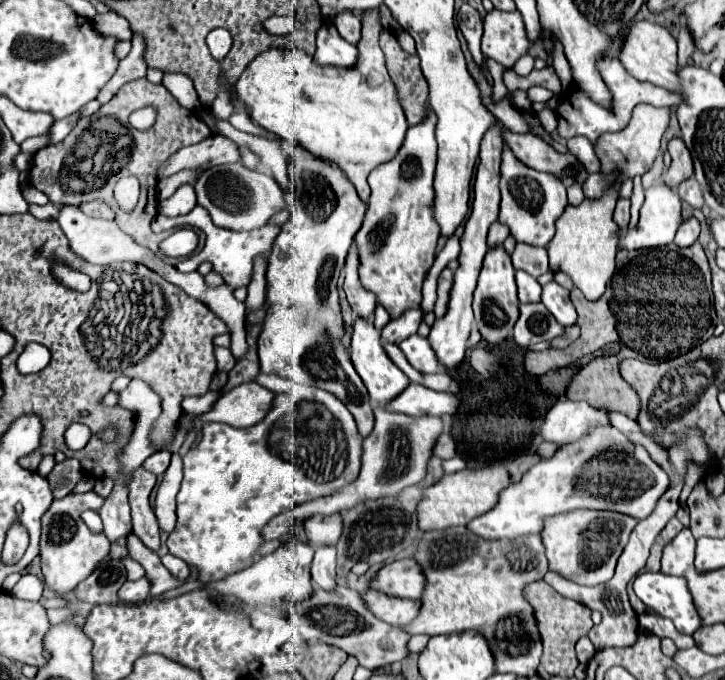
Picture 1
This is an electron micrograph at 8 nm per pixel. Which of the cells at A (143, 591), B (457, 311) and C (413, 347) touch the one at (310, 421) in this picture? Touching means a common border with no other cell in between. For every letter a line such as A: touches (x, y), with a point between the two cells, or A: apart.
A: apart
B: apart
C: apart

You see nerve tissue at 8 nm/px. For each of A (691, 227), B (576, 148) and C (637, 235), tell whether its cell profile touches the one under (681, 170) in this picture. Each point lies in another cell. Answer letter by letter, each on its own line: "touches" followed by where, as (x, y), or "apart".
A: apart
B: apart
C: touches (668, 184)

